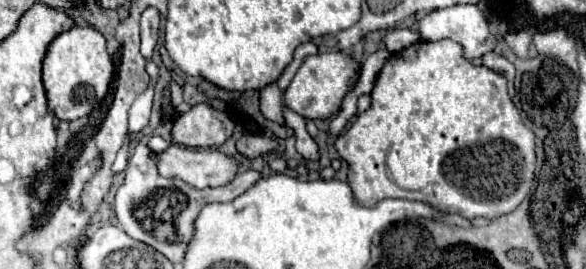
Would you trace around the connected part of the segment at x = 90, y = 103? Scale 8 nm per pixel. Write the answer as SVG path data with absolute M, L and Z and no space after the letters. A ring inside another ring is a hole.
M71 27L59 33L47 47L43 59L43 87L51 113L61 121L75 121L89 115L107 93L113 75L113 63L105 49L105 37L91 27Z

